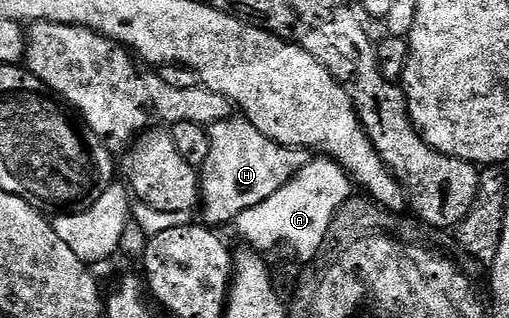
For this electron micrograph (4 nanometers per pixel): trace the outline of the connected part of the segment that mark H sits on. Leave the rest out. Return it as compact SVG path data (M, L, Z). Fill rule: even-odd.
M242 116L223 118L207 126L209 154L205 164L198 171L201 209L208 227L219 228L222 222L234 223L245 208L269 200L277 188L285 188L309 160L308 151L278 146L269 140L253 124Z

